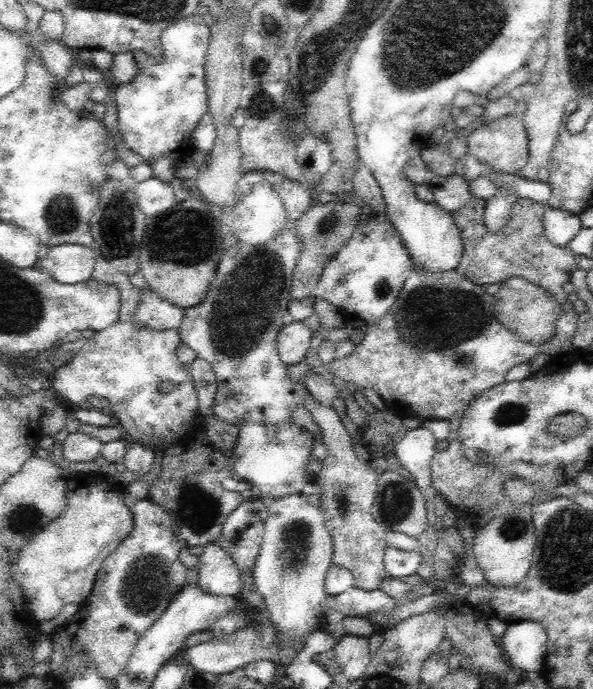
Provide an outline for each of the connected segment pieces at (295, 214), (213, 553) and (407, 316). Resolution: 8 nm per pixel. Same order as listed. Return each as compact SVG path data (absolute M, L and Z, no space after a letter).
M264 171L264 178L274 184L291 222L296 222L316 201L311 191L301 188L294 180L269 171Z
M210 543L203 549L199 555L199 564L196 567L198 571L198 579L196 585L212 595L234 595L240 596L242 590L242 581L240 580L240 569L232 560L232 557L222 549L220 543Z
M413 267L388 314L372 324L365 335L357 337L356 346L348 356L335 358L326 368L346 383L352 383L362 390L372 387L378 391L386 406L385 410L402 420L420 418L448 422L451 434L447 440L452 443L458 439L465 409L482 392L503 384L510 368L524 364L540 353L538 345L520 340L516 333L500 323L493 311L494 302L495 295L488 293L485 287L466 280L456 269L428 273Z

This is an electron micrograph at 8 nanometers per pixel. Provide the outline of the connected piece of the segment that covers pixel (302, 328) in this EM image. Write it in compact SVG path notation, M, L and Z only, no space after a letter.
M293 321L280 329L277 351L284 364L295 365L304 362L304 354L310 348L312 332L304 323L298 321Z

